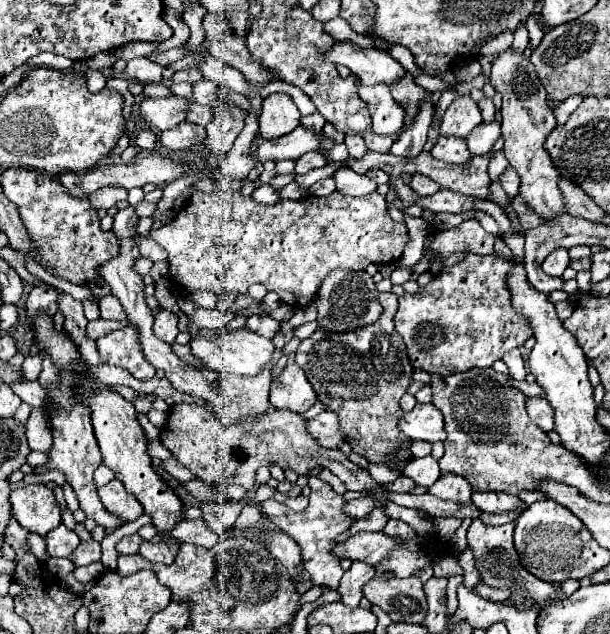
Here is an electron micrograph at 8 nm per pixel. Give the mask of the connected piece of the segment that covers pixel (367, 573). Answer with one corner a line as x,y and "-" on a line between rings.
354,560
350,570
344,572
340,580
338,592
341,594
340,602
347,606
358,606
360,598
362,598
362,588
368,580
372,580
376,576
376,568
370,564
364,564
360,560

